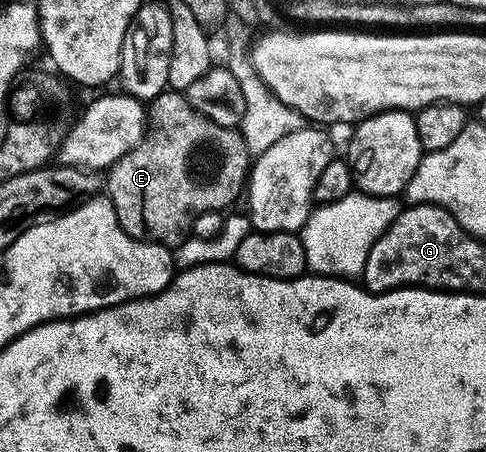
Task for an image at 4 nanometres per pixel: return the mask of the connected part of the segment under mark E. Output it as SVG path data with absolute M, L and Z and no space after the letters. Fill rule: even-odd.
M165 91L157 95L150 102L150 108L147 110L148 127L135 149L131 149L126 155L122 155L122 159L118 159L110 166L106 173L106 196L111 201L114 211L118 215L118 223L132 238L136 241L153 241L155 245L167 245L175 247L181 245L184 240L192 232L192 224L198 215L202 215L206 211L221 211L227 210L232 200L236 196L243 194L246 189L246 182L250 172L250 154L244 138L240 136L236 129L226 129L222 125L218 125L214 121L206 119L198 111L194 111L194 107L190 107L190 103L184 98L183 92L180 91Z

